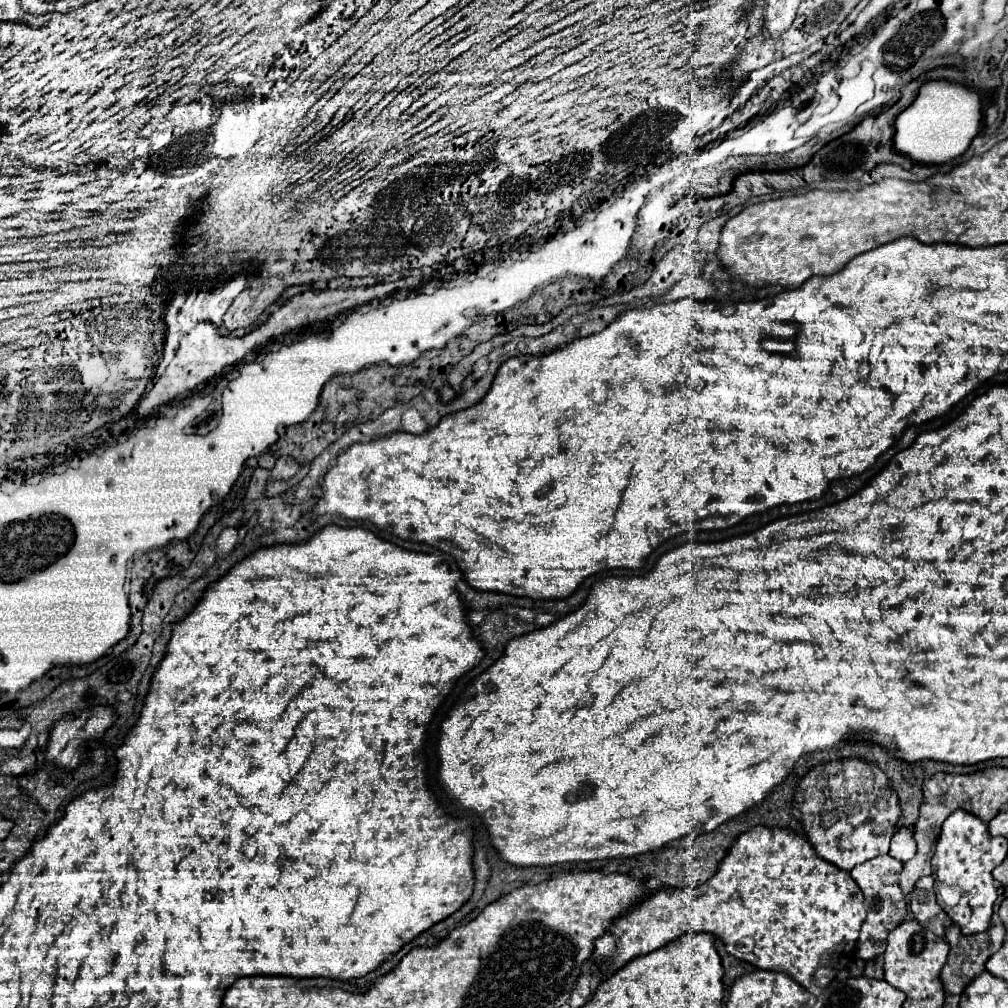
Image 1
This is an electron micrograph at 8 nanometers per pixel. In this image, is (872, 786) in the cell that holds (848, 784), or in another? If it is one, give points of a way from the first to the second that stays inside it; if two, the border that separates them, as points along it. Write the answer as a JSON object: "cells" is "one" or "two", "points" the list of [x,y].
{"cells":"one","points":[[860,786]]}

